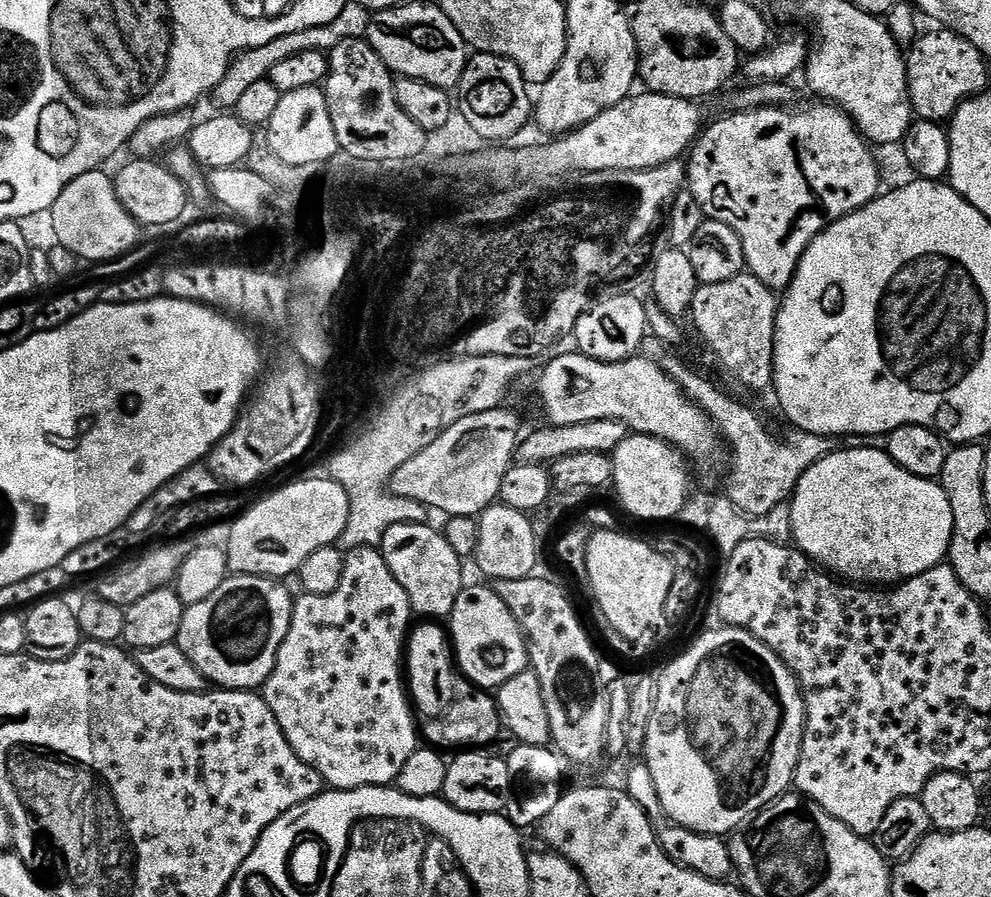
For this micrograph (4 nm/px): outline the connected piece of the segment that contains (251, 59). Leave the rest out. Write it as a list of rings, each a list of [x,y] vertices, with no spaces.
[[[349,2],[346,10],[342,10],[342,14],[338,14],[338,18],[334,18],[334,22],[330,22],[326,26],[307,28],[297,32],[289,30],[285,37],[266,42],[266,46],[248,48],[245,52],[233,56],[232,64],[226,70],[226,78],[222,78],[222,82],[218,82],[214,93],[216,104],[220,107],[217,109],[235,109],[236,103],[242,99],[242,93],[250,86],[254,86],[254,82],[267,80],[270,70],[274,70],[274,66],[278,66],[278,62],[284,61],[285,58],[290,58],[293,54],[302,54],[306,50],[327,53],[334,46],[338,46],[338,42],[346,42],[346,38],[360,36],[369,19],[369,12],[359,2]]]

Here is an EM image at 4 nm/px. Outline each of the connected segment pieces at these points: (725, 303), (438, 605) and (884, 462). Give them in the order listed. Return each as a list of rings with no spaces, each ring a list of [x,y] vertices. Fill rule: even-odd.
[[[741,274],[726,282],[700,284],[697,287],[690,317],[696,323],[708,348],[720,359],[720,368],[736,384],[752,392],[764,392],[774,384],[776,359],[777,293],[758,277]]]
[[[396,524],[390,526],[382,538],[379,549],[386,558],[386,566],[390,566],[390,574],[406,590],[412,603],[412,611],[420,618],[451,617],[454,602],[458,602],[458,594],[466,586],[462,558],[454,554],[450,542],[446,542],[443,531],[439,527],[432,528],[427,524]]]
[[[844,448],[841,450],[833,450],[828,456],[824,456],[818,462],[814,462],[814,466],[810,466],[810,470],[806,470],[806,474],[802,474],[802,478],[798,482],[795,492],[792,493],[792,499],[790,501],[790,509],[792,508],[792,536],[794,539],[795,547],[799,548],[813,564],[819,566],[821,569],[827,570],[829,573],[835,574],[840,578],[848,578],[844,576],[866,576],[870,580],[896,580],[892,582],[903,582],[914,578],[918,574],[926,574],[926,570],[931,568],[937,568],[939,564],[945,563],[946,557],[948,555],[948,548],[952,545],[952,527],[954,526],[954,514],[952,513],[952,507],[950,502],[946,498],[943,488],[940,487],[939,483],[936,480],[923,480],[918,478],[914,474],[910,474],[906,470],[902,470],[902,466],[898,466],[893,462],[893,460],[888,456],[887,451],[881,450],[880,452],[876,448]]]

